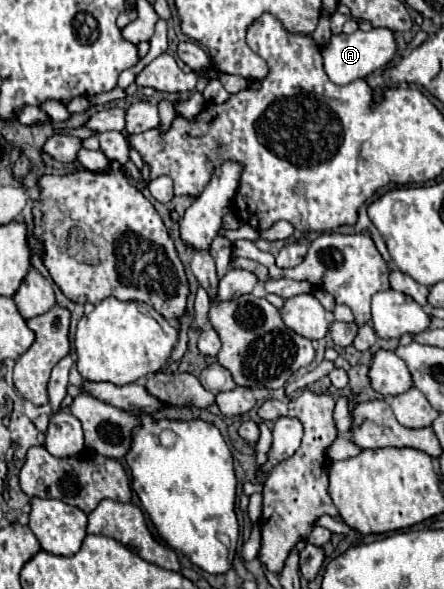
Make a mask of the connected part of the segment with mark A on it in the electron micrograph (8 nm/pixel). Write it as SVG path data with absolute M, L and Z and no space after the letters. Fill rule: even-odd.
M373 28L369 32L357 30L353 34L331 36L331 40L321 46L321 56L323 56L323 64L329 80L339 86L345 86L357 78L365 78L371 72L383 68L395 56L395 50L397 50L397 44L395 44L393 32L387 28Z

